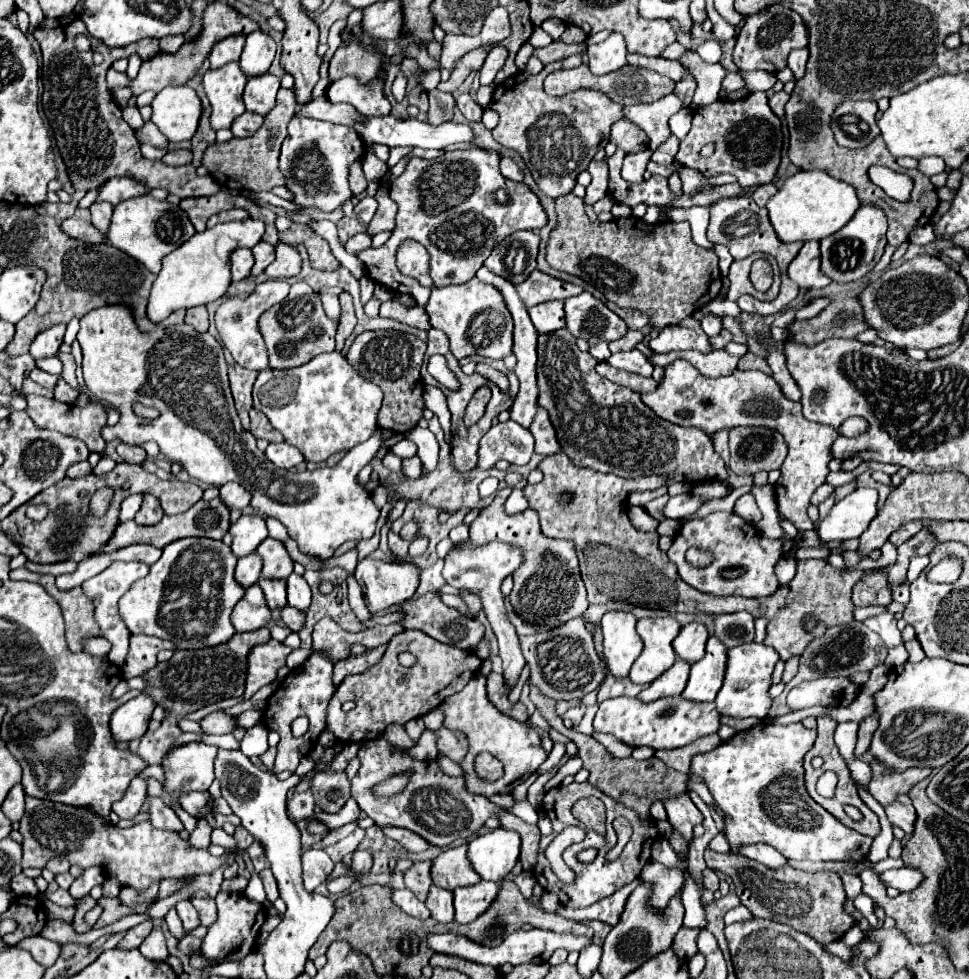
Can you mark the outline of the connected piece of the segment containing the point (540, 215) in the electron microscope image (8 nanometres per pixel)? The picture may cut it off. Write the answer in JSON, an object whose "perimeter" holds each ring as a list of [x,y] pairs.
{"perimeter":[[[468,148],[468,150],[454,150],[444,154],[442,160],[424,160],[424,158],[410,158],[406,164],[406,170],[392,180],[390,184],[390,198],[398,204],[398,214],[396,214],[396,228],[392,230],[390,240],[380,246],[380,248],[368,248],[358,254],[362,264],[368,270],[368,276],[392,290],[394,294],[408,292],[410,296],[416,298],[418,306],[424,308],[424,304],[430,298],[430,290],[424,288],[416,278],[404,276],[396,266],[394,266],[394,250],[398,248],[400,240],[404,238],[414,238],[418,240],[430,254],[430,276],[436,286],[450,286],[450,284],[464,284],[470,278],[474,278],[476,270],[484,264],[484,260],[490,256],[490,252],[500,244],[500,240],[508,238],[510,234],[518,230],[538,230],[542,228],[548,218],[546,212],[542,210],[536,194],[520,182],[512,182],[500,174],[498,168],[500,156],[492,150],[482,150],[482,148]]]}

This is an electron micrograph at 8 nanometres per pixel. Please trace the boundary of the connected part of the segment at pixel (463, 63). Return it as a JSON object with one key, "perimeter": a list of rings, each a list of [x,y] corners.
{"perimeter":[[[482,46],[482,48],[476,48],[476,50],[468,52],[466,56],[462,56],[462,58],[456,62],[456,68],[454,68],[450,80],[440,82],[438,90],[442,90],[442,92],[454,92],[454,90],[458,90],[460,84],[468,78],[470,72],[480,70],[480,66],[484,64],[484,58],[486,58],[486,54],[490,52],[490,48],[492,48],[492,46]]]}

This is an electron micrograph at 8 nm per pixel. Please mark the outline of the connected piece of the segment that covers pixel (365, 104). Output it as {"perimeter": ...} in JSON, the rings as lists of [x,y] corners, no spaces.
{"perimeter":[[[344,76],[332,82],[326,90],[330,102],[350,102],[364,116],[384,116],[390,114],[392,104],[384,94],[384,76],[376,76],[370,82],[362,82],[356,76]]]}

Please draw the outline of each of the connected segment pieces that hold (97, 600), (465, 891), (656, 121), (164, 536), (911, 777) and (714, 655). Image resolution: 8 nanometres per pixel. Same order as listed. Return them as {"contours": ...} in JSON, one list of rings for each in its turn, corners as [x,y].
{"contours":[[[[112,562],[106,570],[96,574],[94,578],[82,582],[84,594],[94,602],[94,618],[100,626],[100,632],[112,644],[112,650],[108,652],[108,660],[112,664],[124,664],[124,658],[128,652],[128,640],[130,640],[130,632],[118,614],[118,600],[120,600],[120,596],[124,596],[130,590],[130,586],[138,578],[144,578],[146,574],[148,574],[148,566],[142,562]]],[[[478,882],[472,888],[456,888],[454,890],[454,908],[456,908],[456,922],[470,924],[480,914],[484,914],[490,904],[496,900],[500,892],[500,884],[496,882]]],[[[668,94],[652,104],[634,104],[624,106],[624,118],[640,126],[650,138],[650,150],[656,152],[660,144],[664,144],[672,132],[668,126],[668,118],[682,108],[682,102],[676,94]]],[[[214,498],[210,502],[206,500],[198,500],[190,510],[182,512],[182,514],[176,514],[176,516],[164,516],[162,522],[154,524],[154,526],[140,526],[136,524],[134,520],[130,522],[120,522],[112,534],[112,538],[108,540],[108,544],[104,544],[100,548],[100,552],[96,552],[98,556],[100,554],[112,554],[120,548],[126,548],[130,544],[152,544],[156,548],[164,548],[166,544],[170,544],[172,540],[178,540],[178,538],[186,538],[186,536],[206,536],[206,538],[214,538],[214,540],[222,540],[222,536],[228,532],[228,518],[230,518],[230,512],[228,508],[222,504],[220,498]]],[[[870,760],[870,766],[872,780],[868,788],[882,806],[888,806],[898,794],[908,794],[914,784],[918,784],[932,772],[930,768],[910,768],[906,772],[892,772],[888,768],[882,768],[878,760]]],[[[710,636],[706,644],[706,656],[690,668],[690,678],[682,692],[682,698],[692,702],[714,702],[722,686],[724,668],[726,648],[720,644],[720,640],[716,640],[716,636]]]]}

